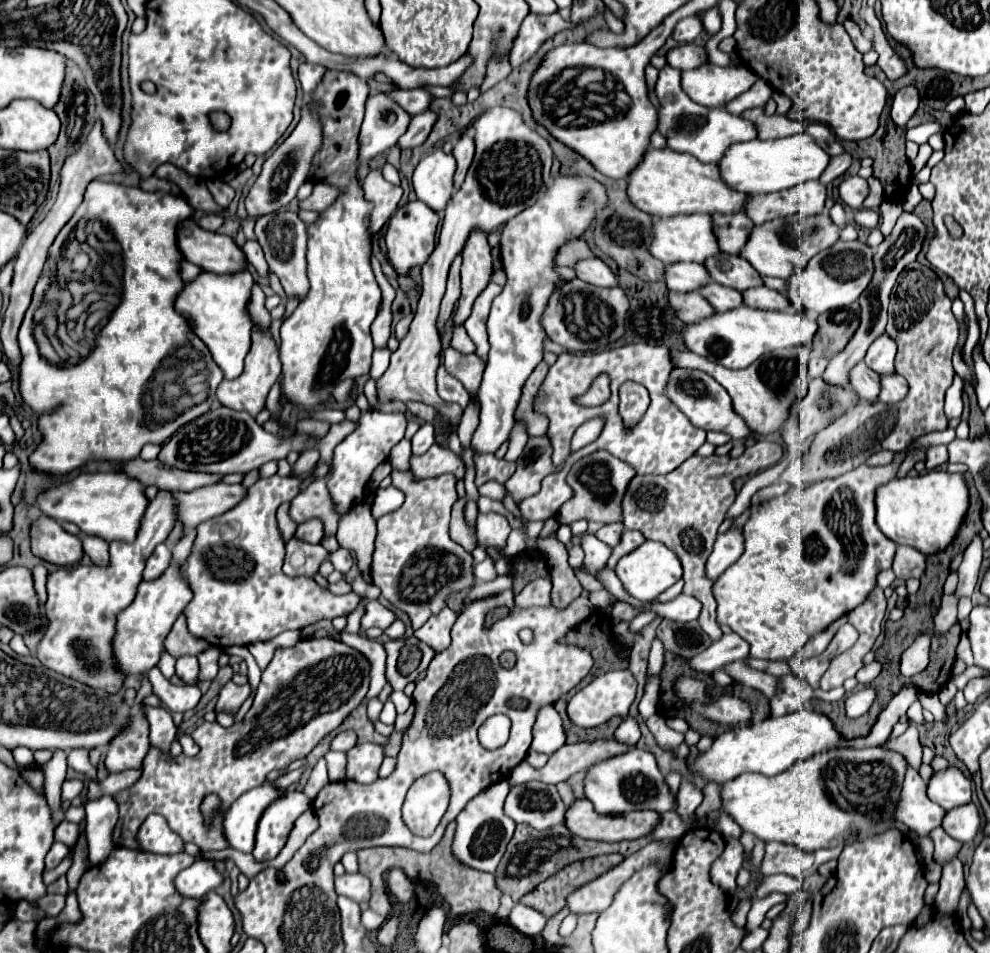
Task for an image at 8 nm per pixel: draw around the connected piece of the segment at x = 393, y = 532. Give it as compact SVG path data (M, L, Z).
M392 470L390 476L392 476L392 486L402 490L406 500L398 510L378 520L376 550L374 550L370 572L372 572L374 584L380 588L380 596L384 596L392 606L406 612L412 622L412 628L418 630L430 616L434 616L446 606L446 598L450 594L468 590L476 584L474 572L472 572L474 560L472 560L472 554L466 552L460 544L456 544L448 534L450 508L456 502L456 477L453 474L444 474L436 478L414 480L412 472L400 472L400 470Z

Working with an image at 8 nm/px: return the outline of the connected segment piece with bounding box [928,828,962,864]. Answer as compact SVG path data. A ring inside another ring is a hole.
M942 828L932 830L928 836L930 836L932 842L934 842L934 860L936 860L938 864L954 858L954 856L958 854L958 850L962 848L962 842L950 838Z

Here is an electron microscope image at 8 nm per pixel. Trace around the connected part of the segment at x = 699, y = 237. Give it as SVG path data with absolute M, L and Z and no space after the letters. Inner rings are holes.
M704 214L654 218L650 252L652 252L654 258L662 260L664 264L674 264L674 262L698 262L698 264L704 264L706 258L716 256L720 252L718 244L716 244L716 236L712 232L712 218L704 216Z

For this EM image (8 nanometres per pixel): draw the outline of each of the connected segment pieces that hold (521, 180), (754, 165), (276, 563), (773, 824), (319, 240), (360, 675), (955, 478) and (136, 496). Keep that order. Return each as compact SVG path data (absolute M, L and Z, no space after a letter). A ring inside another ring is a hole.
M490 108L482 112L472 122L472 138L476 144L472 166L466 174L464 184L460 190L452 196L445 208L444 220L440 232L440 241L436 244L436 250L432 252L430 260L422 266L422 296L418 300L416 316L410 324L408 334L400 340L400 346L396 352L392 352L390 366L386 374L378 380L378 398L380 402L388 400L418 400L424 404L430 404L436 408L450 428L460 424L462 408L458 404L442 402L436 392L436 368L440 364L440 336L436 330L436 318L440 310L440 302L446 290L446 276L448 268L454 260L454 256L460 252L460 248L466 244L470 232L482 230L492 232L500 224L508 222L528 206L532 206L538 196L542 196L552 178L550 178L550 166L552 166L552 150L548 142L538 136L534 130L530 130L518 112L512 108Z
M794 134L778 140L750 140L732 144L732 148L728 148L716 164L724 176L724 184L730 188L746 194L768 194L792 188L806 180L818 180L828 166L828 160L828 154L808 134Z
M262 478L248 488L244 500L236 504L236 508L224 512L218 518L210 518L198 526L198 536L186 568L186 576L194 592L194 598L182 612L186 616L186 626L190 634L210 642L216 648L248 646L254 642L268 642L284 630L302 630L318 620L348 616L362 602L362 596L356 592L334 596L322 586L318 586L314 580L308 580L308 576L290 578L282 572L284 540L278 530L276 510L282 502L292 500L298 494L298 488L298 478Z
M848 748L848 750L828 750L812 756L812 760L802 760L792 764L788 772L776 776L760 776L760 774L740 774L736 780L728 780L720 784L722 806L720 810L726 812L734 822L744 830L752 832L760 840L774 840L784 844L796 844L804 852L814 852L818 848L830 848L836 844L844 844L846 836L852 830L858 830L860 840L884 832L888 828L898 828L906 834L906 826L892 820L892 812L900 800L900 790L906 774L906 758L898 752L888 752L882 748Z
M326 70L320 84L310 94L308 104L324 104L324 144L320 152L316 152L316 160L312 160L312 176L310 182L318 184L332 184L338 188L336 200L318 214L318 220L308 224L308 280L310 292L292 312L292 316L280 328L280 360L282 360L282 392L286 394L288 402L310 410L332 396L332 388L344 378L360 378L370 372L372 362L372 338L370 338L370 324L378 314L378 306L382 300L380 286L370 268L372 256L372 232L368 226L368 216L374 208L370 200L364 198L362 184L358 180L358 134L360 124L364 120L364 104L368 100L370 86L366 80L358 78L352 72L336 72Z
M300 640L292 648L278 648L272 662L262 672L262 680L258 684L254 702L250 710L246 712L244 720L232 728L222 728L218 722L203 722L191 734L200 746L200 752L194 758L187 758L183 753L179 757L160 752L156 746L150 748L148 756L142 764L142 776L136 784L132 784L126 790L120 790L112 794L112 798L118 804L118 822L112 832L114 846L120 848L136 848L140 850L140 844L136 840L140 824L150 814L162 814L168 822L168 826L184 840L194 842L202 850L224 850L226 840L222 834L222 822L216 822L212 828L204 826L202 814L200 814L200 802L206 794L214 792L222 798L222 810L226 810L238 796L244 792L262 786L266 782L266 774L270 770L284 770L290 762L306 758L310 750L332 730L336 730L342 720L362 702L362 698L368 692L368 672L370 664L368 660L354 648L334 642L334 640Z
M930 470L916 478L892 478L876 490L876 524L896 544L912 546L924 554L944 550L956 536L968 510L968 488L962 474Z
M82 472L66 482L60 482L52 486L50 490L44 490L36 498L38 508L54 518L54 520L66 520L78 524L82 534L100 536L106 542L122 540L132 542L138 534L140 520L144 516L144 510L148 506L148 500L142 492L142 486L138 480L128 478L122 472Z

